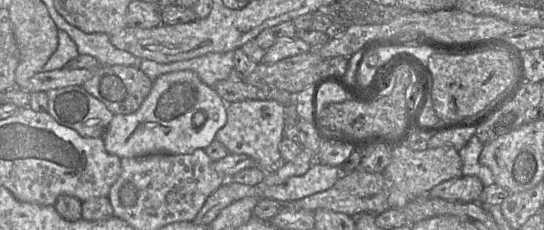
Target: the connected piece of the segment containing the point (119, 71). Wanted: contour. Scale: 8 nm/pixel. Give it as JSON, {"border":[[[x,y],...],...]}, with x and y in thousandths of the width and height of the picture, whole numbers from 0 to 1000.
{"border":[[[180,283],[175,322],[153,378],[171,422],[186,439],[206,491],[241,496],[250,487],[274,413],[281,352],[248,283]]]}

